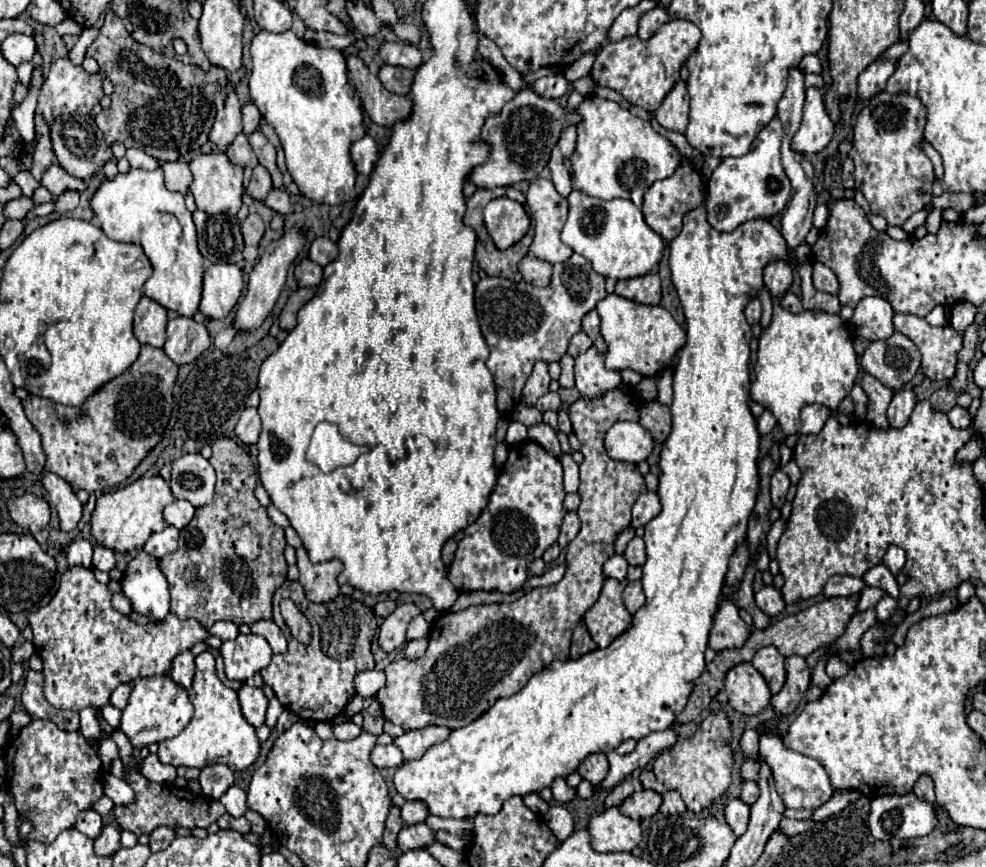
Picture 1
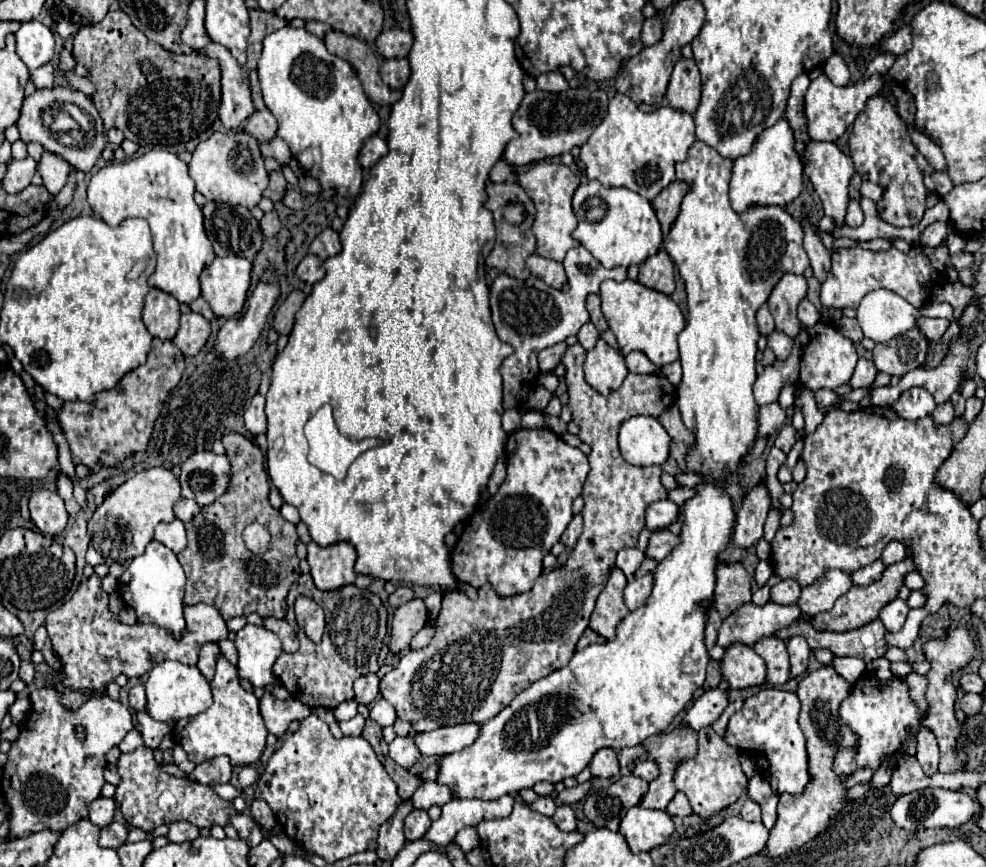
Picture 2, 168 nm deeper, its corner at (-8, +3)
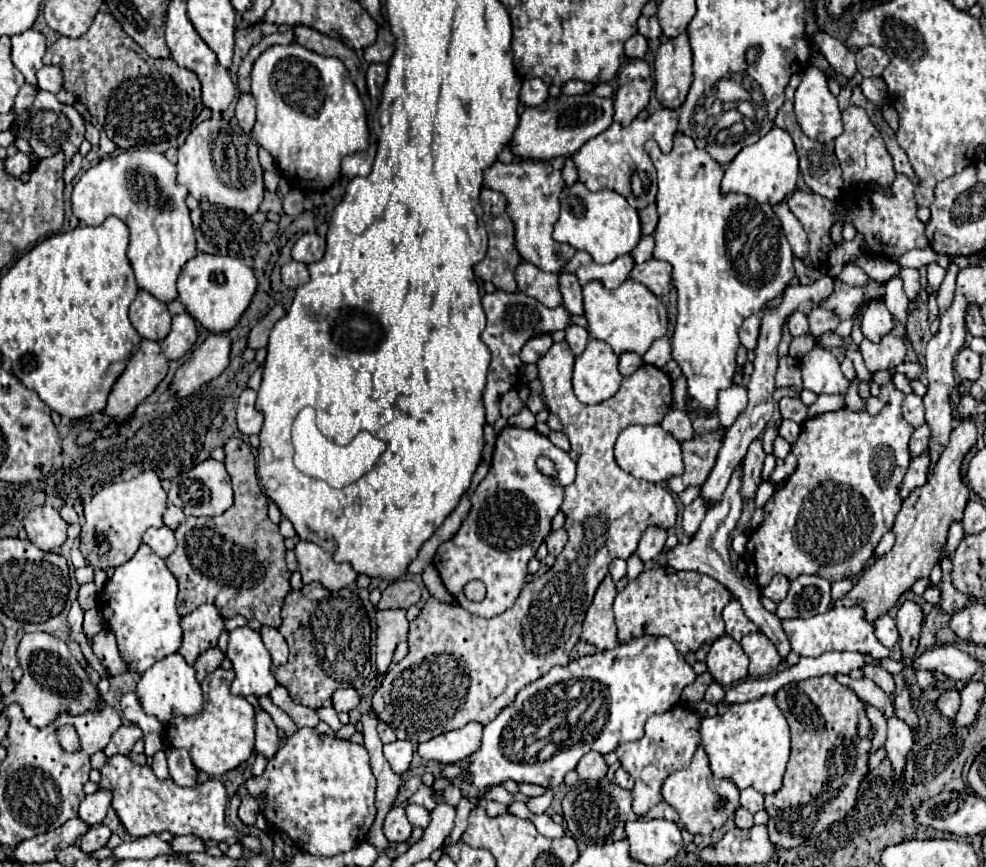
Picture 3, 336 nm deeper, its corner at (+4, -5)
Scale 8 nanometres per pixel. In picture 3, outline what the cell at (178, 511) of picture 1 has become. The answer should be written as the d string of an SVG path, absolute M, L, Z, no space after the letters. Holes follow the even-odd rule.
M168 503L168 509L166 509L166 513L164 513L164 525L168 525L170 529L176 529L176 527L178 527L180 523L184 523L184 521L186 521L184 511L182 511L180 507Z

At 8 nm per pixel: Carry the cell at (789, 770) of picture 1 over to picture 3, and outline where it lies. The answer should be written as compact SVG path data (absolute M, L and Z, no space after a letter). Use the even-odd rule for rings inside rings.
M774 695L730 705L722 715L704 719L700 725L700 737L702 745L706 743L710 769L716 777L734 781L738 789L754 787L762 795L770 795L780 789L790 757L790 731Z

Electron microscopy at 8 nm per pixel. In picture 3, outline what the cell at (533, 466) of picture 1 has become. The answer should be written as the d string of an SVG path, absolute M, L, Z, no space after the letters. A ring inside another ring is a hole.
M512 425L498 435L490 471L472 495L470 515L462 521L458 533L438 547L434 557L434 567L442 583L460 607L480 617L496 617L514 605L526 585L526 565L550 533L552 519L564 501L564 487L574 479L576 463L566 451L554 447L548 437L534 429L518 429ZM542 455L554 461L558 469L556 479L548 479L536 469L536 459ZM472 579L480 579L488 589L480 603L464 597L464 585Z

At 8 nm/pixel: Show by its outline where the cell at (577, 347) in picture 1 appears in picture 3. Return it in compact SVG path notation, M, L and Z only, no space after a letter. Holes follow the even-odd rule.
M572 325L566 329L566 341L572 349L574 355L580 355L588 343L588 331L584 327L578 327L578 325Z

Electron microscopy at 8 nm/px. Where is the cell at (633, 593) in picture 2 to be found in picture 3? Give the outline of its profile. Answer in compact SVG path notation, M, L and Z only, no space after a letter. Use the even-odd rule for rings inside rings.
M662 567L646 569L614 599L618 641L626 643L648 631L670 637L676 649L686 655L688 651L696 651L706 641L716 641L724 633L722 609L730 599L730 591L708 575L694 571L678 571L668 575Z

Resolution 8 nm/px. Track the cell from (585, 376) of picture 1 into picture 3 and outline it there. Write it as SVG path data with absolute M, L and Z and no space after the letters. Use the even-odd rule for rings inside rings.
M590 339L574 365L572 385L576 397L586 405L594 405L610 399L620 389L620 383L618 357L604 341Z

